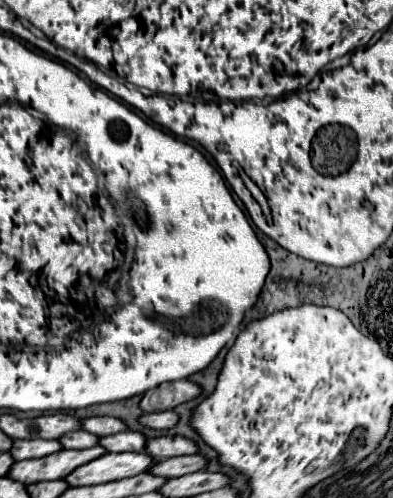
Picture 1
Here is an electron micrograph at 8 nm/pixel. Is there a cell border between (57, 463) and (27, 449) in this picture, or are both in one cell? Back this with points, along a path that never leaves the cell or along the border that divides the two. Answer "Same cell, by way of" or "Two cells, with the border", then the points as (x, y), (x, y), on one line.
Two cells, with the border (16, 462), (38, 459), (41, 457), (48, 457), (49, 455), (53, 455), (53, 453), (60, 453), (64, 448)

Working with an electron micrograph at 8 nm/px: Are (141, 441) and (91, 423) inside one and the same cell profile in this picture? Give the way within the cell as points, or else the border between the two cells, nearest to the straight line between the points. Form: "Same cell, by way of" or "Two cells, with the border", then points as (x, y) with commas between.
Two cells, with the border (101, 437), (108, 437), (109, 435), (115, 435), (115, 433), (122, 433), (128, 430)

